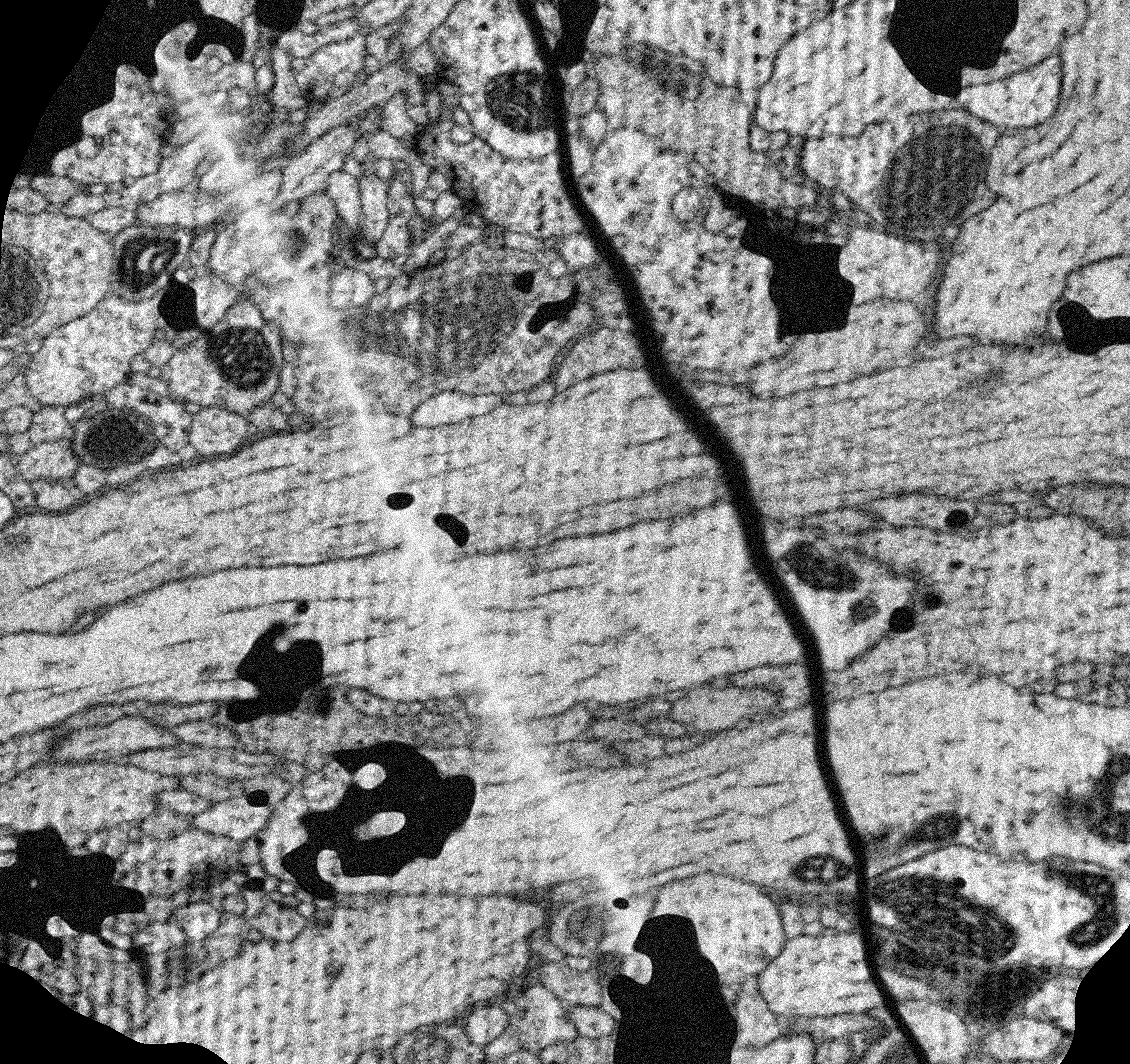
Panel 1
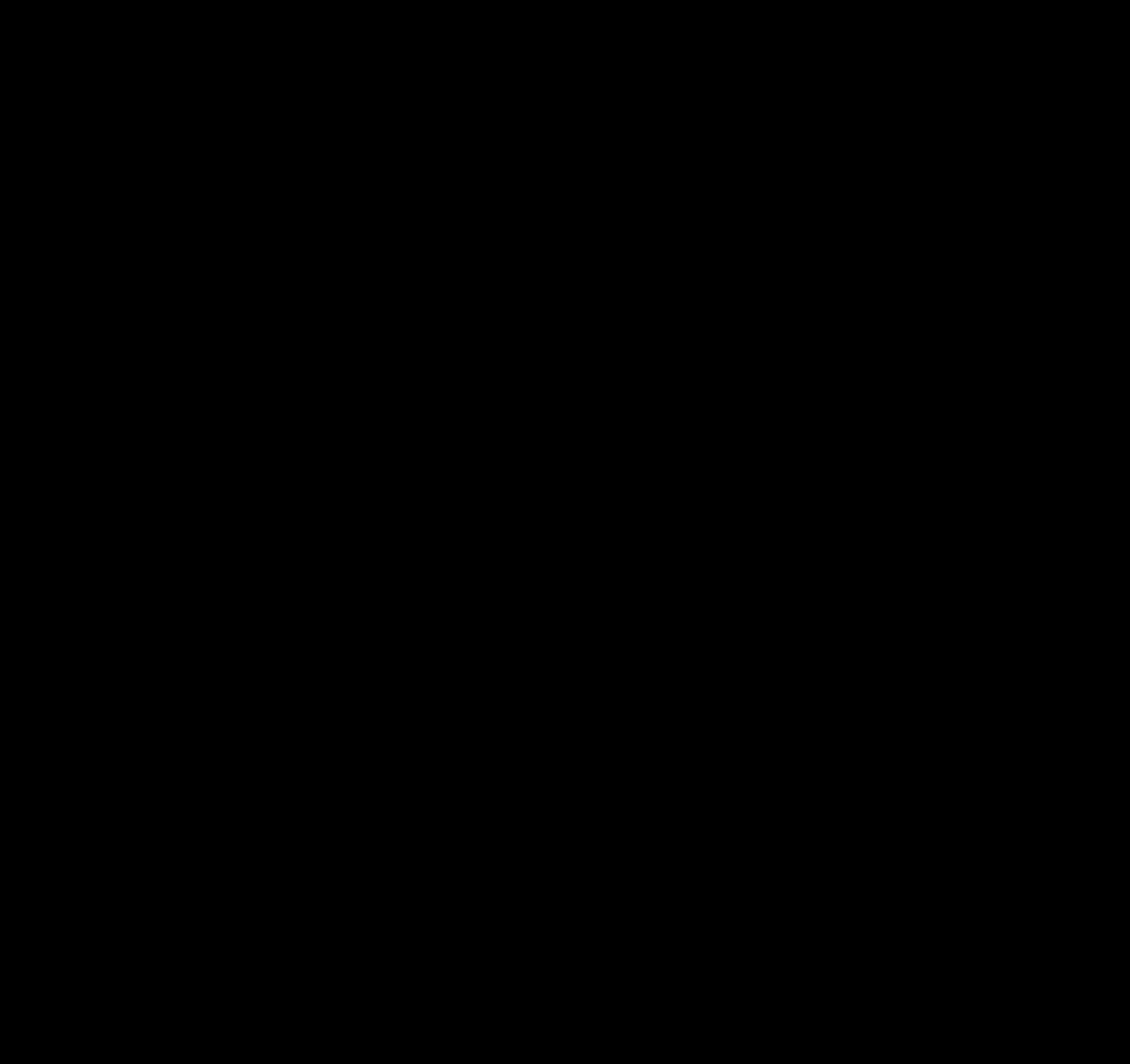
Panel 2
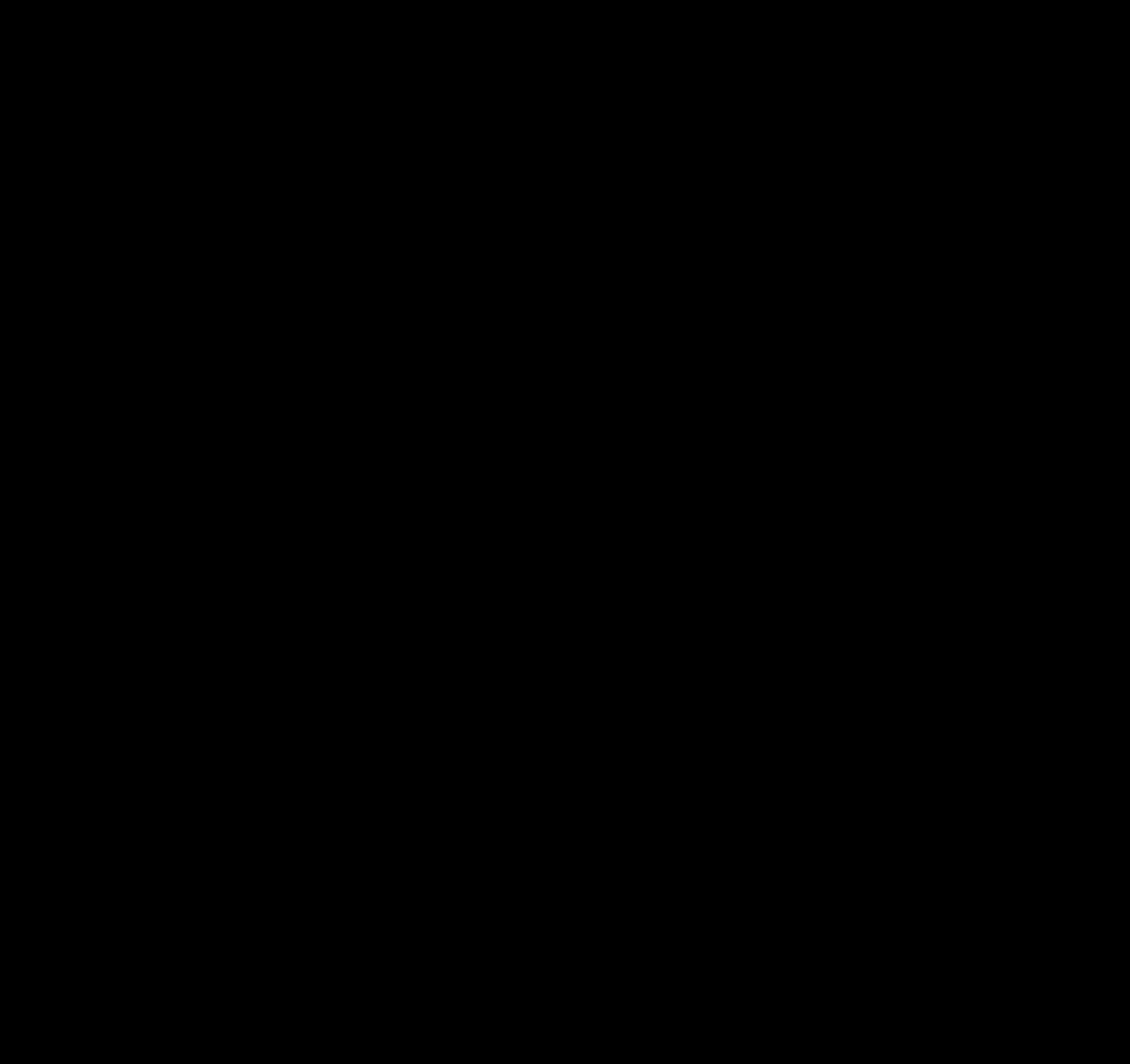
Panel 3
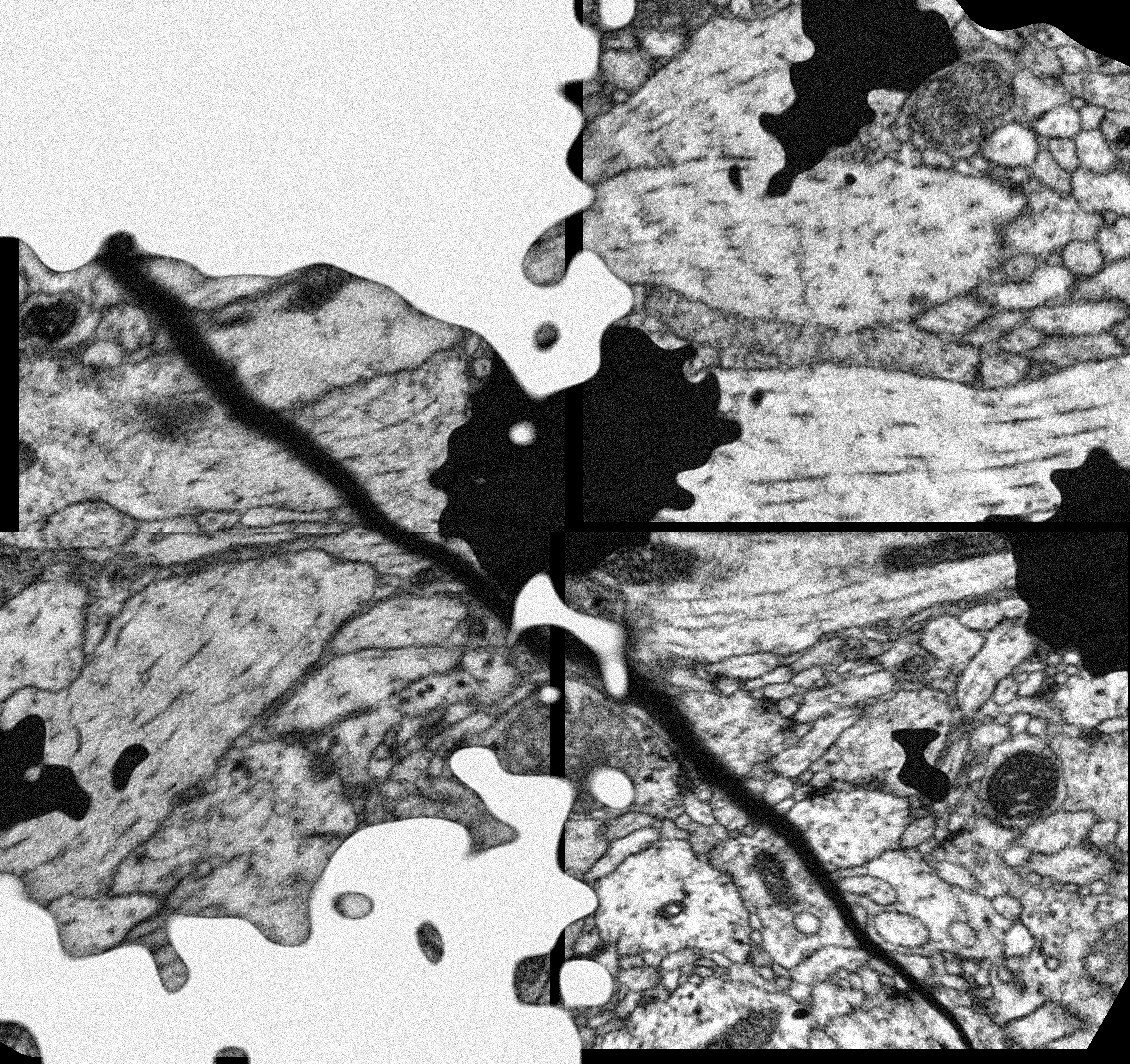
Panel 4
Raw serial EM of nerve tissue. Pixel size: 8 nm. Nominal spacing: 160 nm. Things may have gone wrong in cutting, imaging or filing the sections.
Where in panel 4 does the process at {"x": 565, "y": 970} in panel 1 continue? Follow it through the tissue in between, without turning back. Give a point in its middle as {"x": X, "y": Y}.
{"x": 621, "y": 68}

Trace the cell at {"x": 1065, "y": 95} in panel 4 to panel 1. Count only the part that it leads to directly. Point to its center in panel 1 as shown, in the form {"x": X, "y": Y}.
{"x": 133, "y": 986}

